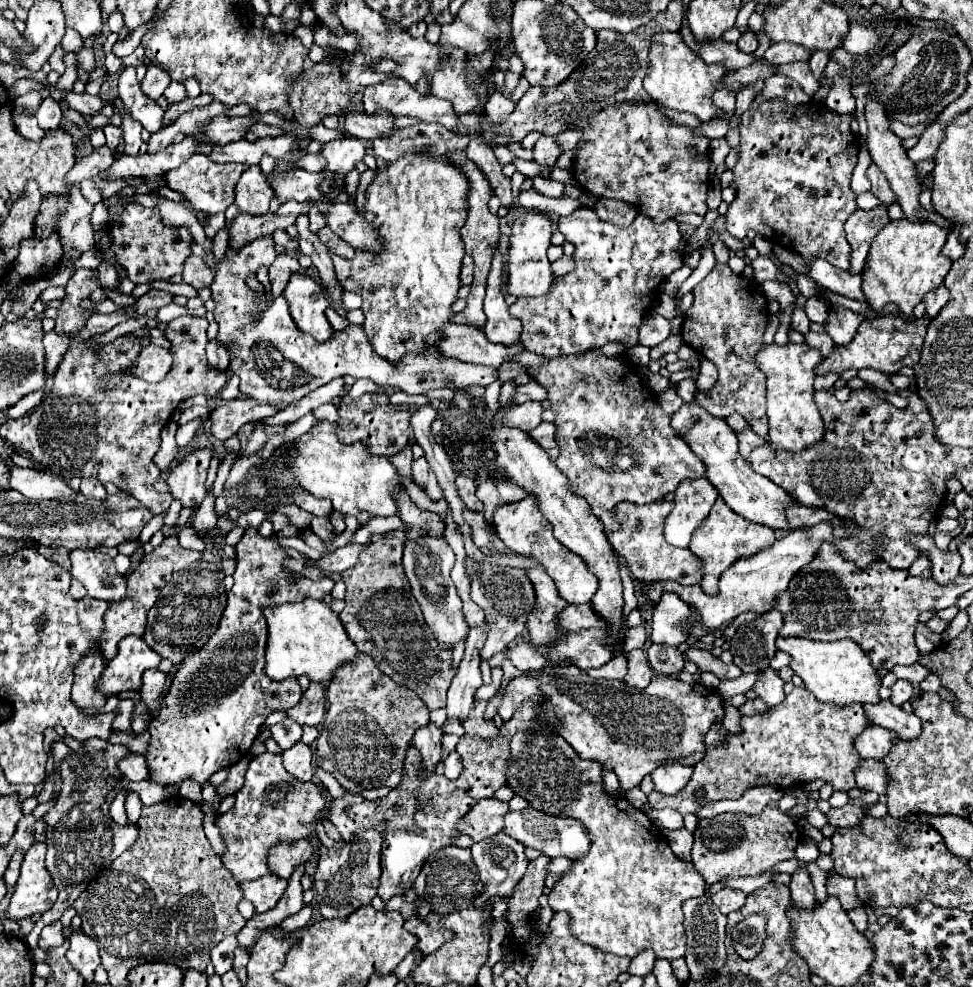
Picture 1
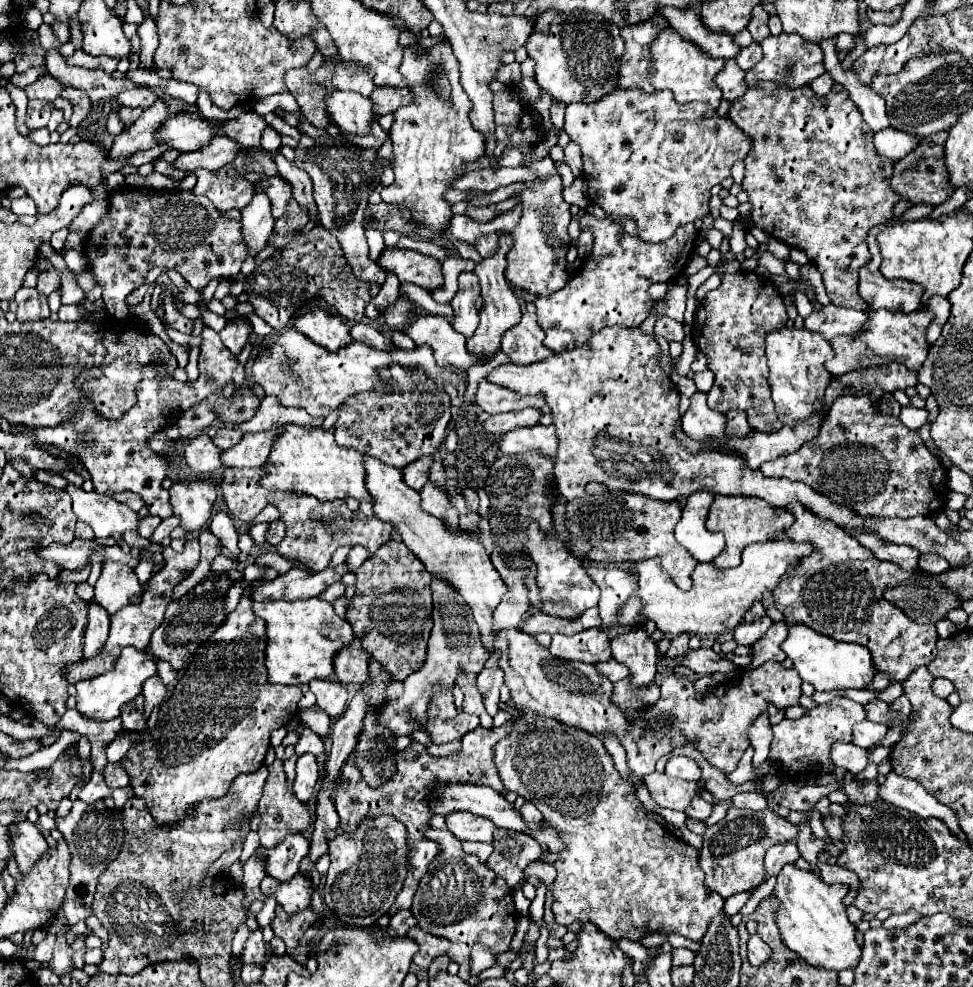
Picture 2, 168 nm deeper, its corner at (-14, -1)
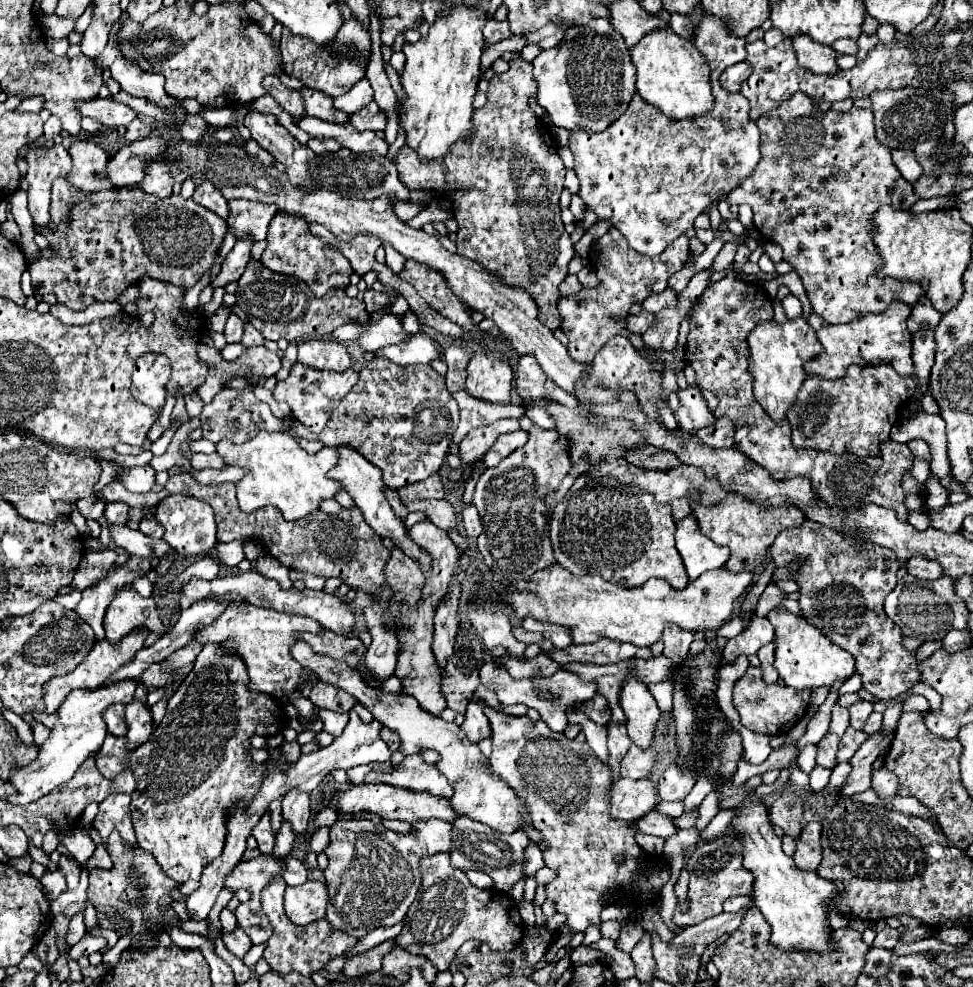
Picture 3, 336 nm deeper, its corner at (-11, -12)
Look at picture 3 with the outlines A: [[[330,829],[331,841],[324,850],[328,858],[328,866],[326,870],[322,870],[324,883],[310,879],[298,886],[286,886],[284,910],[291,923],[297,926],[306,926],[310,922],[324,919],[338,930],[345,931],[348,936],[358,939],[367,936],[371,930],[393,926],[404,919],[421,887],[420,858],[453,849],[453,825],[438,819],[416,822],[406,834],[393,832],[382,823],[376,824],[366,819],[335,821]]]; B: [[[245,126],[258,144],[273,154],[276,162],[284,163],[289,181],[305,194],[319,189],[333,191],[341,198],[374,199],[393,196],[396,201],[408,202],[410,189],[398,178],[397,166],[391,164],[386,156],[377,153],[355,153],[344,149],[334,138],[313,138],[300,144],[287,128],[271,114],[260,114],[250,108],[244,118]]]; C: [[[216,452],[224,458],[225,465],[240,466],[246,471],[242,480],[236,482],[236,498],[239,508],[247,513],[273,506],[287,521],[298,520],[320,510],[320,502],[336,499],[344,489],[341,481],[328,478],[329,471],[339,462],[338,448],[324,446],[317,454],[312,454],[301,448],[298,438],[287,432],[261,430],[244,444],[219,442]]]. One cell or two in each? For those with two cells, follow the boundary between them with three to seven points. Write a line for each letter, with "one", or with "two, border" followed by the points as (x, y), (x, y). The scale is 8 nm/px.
A: two, border (324, 882), (328, 893), (324, 918)
B: two, border (305, 145), (315, 152), (343, 148)
C: one

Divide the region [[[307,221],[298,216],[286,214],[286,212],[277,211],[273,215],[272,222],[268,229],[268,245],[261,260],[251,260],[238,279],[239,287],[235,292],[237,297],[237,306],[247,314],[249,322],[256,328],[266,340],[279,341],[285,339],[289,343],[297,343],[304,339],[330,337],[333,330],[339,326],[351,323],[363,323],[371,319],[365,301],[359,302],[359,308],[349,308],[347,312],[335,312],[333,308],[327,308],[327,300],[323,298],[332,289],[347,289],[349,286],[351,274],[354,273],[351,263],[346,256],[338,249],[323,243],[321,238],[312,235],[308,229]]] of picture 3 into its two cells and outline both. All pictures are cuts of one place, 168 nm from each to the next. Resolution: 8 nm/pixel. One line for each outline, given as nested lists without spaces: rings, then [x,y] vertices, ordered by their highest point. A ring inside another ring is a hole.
[[[277,211],[268,229],[266,240],[269,244],[261,256],[261,261],[273,272],[286,273],[306,282],[317,298],[325,296],[335,288],[347,289],[349,276],[354,273],[349,259],[338,249],[323,243],[318,236],[312,235],[307,224],[304,218]]]
[[[251,260],[238,279],[239,287],[235,292],[237,306],[247,314],[249,322],[266,340],[285,339],[297,343],[304,339],[330,337],[339,326],[351,323],[363,323],[371,319],[365,301],[359,302],[359,308],[349,308],[347,312],[335,312],[327,308],[325,298],[317,298],[306,282],[286,273],[273,272],[261,260]]]

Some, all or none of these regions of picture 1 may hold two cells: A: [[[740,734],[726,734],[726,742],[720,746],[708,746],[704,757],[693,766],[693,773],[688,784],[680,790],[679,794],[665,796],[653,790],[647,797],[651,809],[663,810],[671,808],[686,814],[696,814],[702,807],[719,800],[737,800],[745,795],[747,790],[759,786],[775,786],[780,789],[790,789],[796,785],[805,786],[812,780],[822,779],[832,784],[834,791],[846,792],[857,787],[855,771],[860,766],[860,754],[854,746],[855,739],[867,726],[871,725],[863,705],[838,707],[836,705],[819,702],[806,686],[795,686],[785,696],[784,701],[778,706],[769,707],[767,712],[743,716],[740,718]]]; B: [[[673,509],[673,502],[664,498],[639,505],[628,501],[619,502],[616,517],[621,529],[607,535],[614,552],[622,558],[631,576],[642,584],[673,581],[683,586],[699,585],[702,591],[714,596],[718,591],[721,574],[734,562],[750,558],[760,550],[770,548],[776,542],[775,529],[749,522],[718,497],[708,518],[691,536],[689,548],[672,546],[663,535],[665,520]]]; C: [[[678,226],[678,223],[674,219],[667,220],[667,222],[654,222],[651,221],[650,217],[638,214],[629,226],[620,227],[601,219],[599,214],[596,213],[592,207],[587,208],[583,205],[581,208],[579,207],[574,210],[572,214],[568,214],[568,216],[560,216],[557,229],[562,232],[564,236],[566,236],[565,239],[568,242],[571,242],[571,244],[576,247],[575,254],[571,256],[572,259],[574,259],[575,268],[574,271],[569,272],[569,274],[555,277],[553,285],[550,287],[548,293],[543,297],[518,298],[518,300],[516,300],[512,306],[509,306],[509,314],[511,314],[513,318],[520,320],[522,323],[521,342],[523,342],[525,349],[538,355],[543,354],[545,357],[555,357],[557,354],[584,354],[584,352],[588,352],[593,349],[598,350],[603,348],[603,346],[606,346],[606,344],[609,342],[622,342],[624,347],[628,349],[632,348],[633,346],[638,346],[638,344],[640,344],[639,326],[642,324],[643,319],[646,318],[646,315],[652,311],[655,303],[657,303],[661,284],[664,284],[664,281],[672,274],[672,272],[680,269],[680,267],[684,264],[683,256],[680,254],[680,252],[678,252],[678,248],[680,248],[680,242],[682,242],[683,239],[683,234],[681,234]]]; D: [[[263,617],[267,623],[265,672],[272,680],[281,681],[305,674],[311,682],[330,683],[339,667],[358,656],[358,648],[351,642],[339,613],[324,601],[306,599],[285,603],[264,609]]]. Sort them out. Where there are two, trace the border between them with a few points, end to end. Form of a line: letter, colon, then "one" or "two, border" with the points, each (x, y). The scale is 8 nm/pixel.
A: one
B: two, border (688, 549), (702, 562), (700, 584)
C: one
D: one

